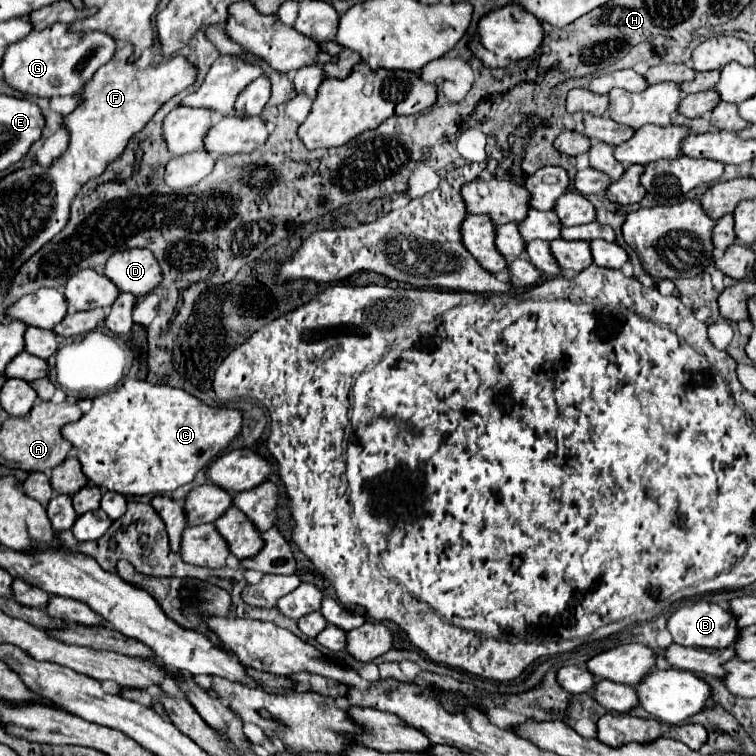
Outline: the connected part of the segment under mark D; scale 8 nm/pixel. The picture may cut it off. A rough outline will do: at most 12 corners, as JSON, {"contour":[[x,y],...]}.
{"contour":[[146,248],[112,254],[108,276],[120,292],[136,298],[162,280]]}

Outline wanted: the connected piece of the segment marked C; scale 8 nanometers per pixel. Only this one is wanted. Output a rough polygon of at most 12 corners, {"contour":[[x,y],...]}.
{"contour":[[126,380],[62,428],[124,496],[194,480],[242,412]]}

